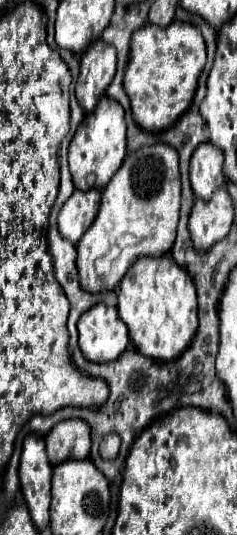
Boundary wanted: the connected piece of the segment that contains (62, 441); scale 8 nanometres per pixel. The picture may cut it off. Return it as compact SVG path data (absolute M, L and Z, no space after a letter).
M63 420L53 426L45 436L47 458L53 466L65 462L67 458L85 460L91 448L91 430L83 420Z

